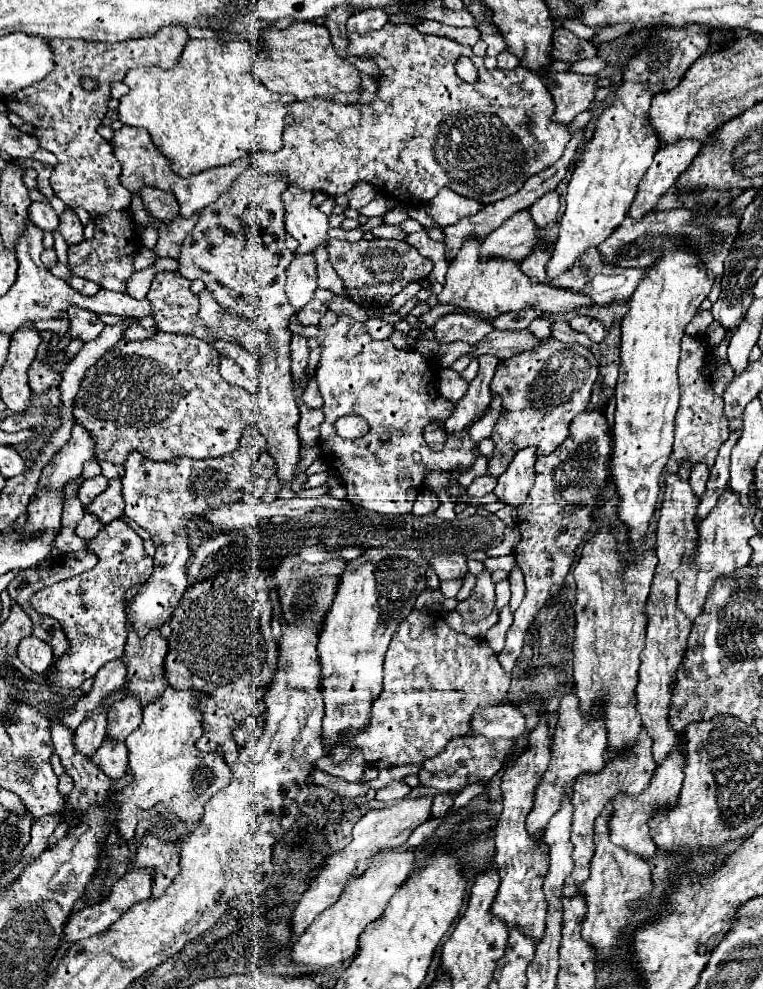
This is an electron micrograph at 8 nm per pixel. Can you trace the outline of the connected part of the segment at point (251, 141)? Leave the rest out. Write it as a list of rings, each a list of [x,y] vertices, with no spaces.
[[[218,38],[188,40],[178,64],[170,70],[158,66],[142,66],[128,70],[124,84],[130,86],[130,94],[120,98],[120,122],[126,126],[142,126],[150,132],[154,146],[172,162],[172,170],[180,176],[204,172],[208,168],[226,166],[236,158],[244,158],[258,150],[278,150],[282,146],[284,112],[282,104],[294,102],[292,94],[276,94],[266,90],[254,78],[252,64],[256,54],[256,42],[234,40],[220,42]]]

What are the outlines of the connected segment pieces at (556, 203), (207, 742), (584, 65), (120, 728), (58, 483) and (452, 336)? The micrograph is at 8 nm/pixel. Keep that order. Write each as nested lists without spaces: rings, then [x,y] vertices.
[[[550,192],[550,194],[544,194],[540,200],[536,200],[530,206],[530,212],[532,212],[534,222],[540,228],[546,228],[546,224],[550,224],[552,220],[556,220],[558,208],[560,208],[560,198],[558,198],[556,192]]]
[[[250,568],[246,572],[222,572],[212,582],[200,582],[190,586],[182,596],[178,610],[174,610],[174,618],[170,618],[172,634],[168,638],[168,656],[164,662],[166,680],[176,690],[194,688],[206,696],[202,702],[206,736],[198,740],[198,748],[204,752],[218,750],[224,756],[238,750],[236,742],[232,740],[232,730],[238,728],[238,724],[246,716],[250,716],[262,706],[264,692],[274,674],[278,658],[278,644],[270,632],[272,604],[268,594],[270,588],[266,584],[266,574],[260,568]]]
[[[596,56],[596,58],[582,60],[582,62],[572,64],[572,70],[574,70],[574,72],[580,72],[580,74],[598,74],[598,72],[602,72],[606,66],[608,66],[608,60],[602,58],[602,56]]]
[[[126,696],[116,702],[108,712],[108,730],[106,736],[110,740],[126,740],[142,722],[142,704],[138,698]]]
[[[74,422],[72,438],[56,452],[52,462],[42,470],[38,490],[64,488],[70,480],[82,474],[82,466],[88,460],[94,460],[94,438],[90,438],[84,426],[78,426]]]
[[[446,314],[436,320],[432,326],[438,342],[454,342],[462,340],[468,344],[478,344],[486,334],[490,334],[494,328],[486,320],[476,320],[466,314]]]

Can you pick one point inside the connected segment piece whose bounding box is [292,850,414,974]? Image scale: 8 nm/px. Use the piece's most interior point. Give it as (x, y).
(333, 937)

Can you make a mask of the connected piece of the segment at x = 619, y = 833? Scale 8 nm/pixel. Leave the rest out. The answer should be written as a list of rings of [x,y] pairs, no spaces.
[[[678,752],[670,754],[664,760],[664,764],[658,768],[658,772],[654,774],[650,786],[640,796],[636,796],[636,798],[618,796],[614,800],[614,816],[610,820],[610,840],[616,846],[622,846],[628,852],[634,852],[644,860],[650,860],[656,854],[656,844],[650,838],[648,820],[652,818],[654,810],[662,810],[662,806],[674,806],[674,802],[678,800],[678,790],[682,788],[682,780],[684,780],[684,772],[682,772],[684,762],[686,760]]]

